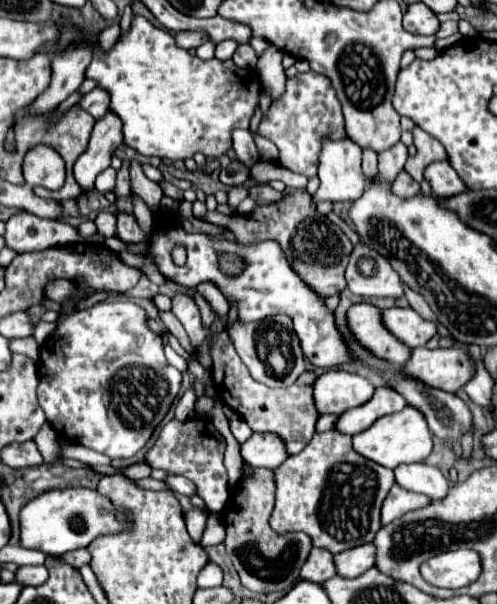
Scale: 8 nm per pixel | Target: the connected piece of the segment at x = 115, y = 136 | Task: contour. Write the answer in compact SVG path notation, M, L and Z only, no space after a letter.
M107 112L93 128L87 150L77 158L73 166L73 176L77 184L83 188L83 194L89 194L95 186L97 174L111 166L111 156L115 148L123 142L121 120Z

